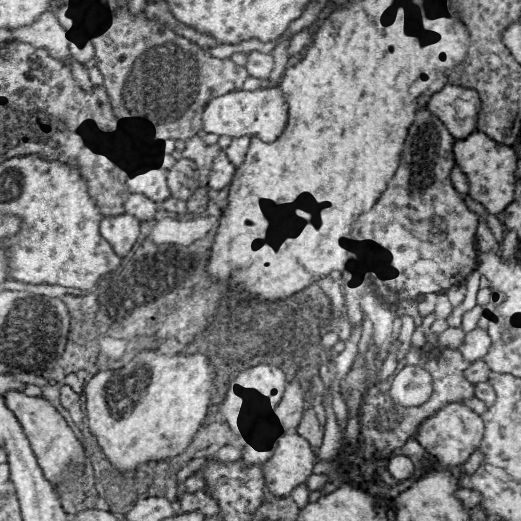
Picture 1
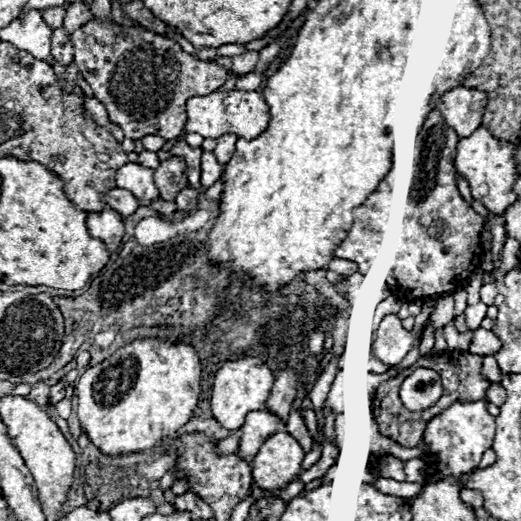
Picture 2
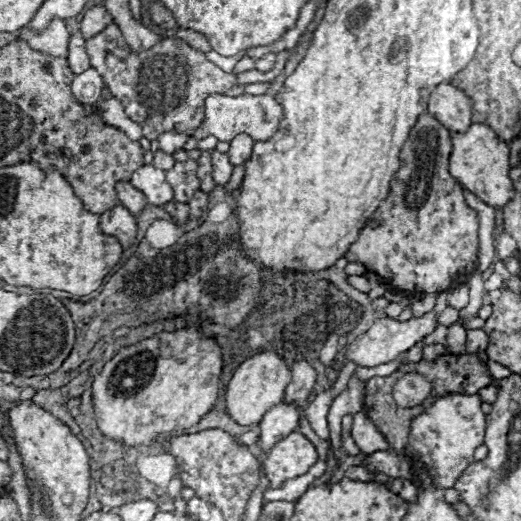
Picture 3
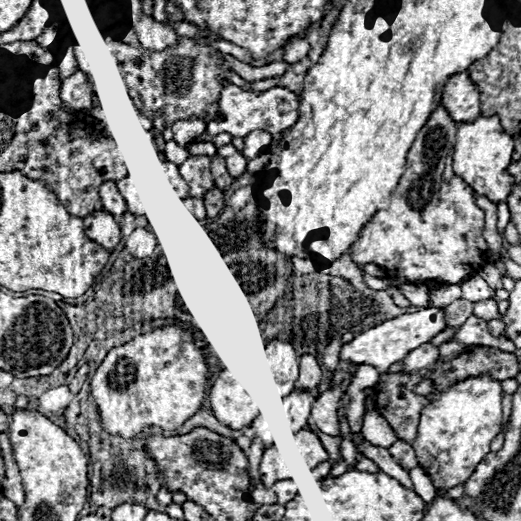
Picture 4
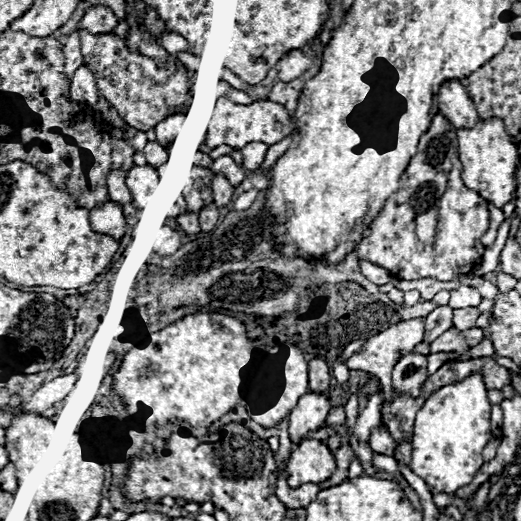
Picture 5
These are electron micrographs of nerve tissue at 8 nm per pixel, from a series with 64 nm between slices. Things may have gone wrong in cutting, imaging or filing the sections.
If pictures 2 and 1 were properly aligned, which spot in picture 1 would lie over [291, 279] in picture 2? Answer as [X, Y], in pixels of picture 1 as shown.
[306, 280]

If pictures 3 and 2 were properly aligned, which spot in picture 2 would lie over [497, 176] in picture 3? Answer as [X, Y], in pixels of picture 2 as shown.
[500, 176]

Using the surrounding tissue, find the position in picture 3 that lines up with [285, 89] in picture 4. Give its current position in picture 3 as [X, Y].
[265, 98]

